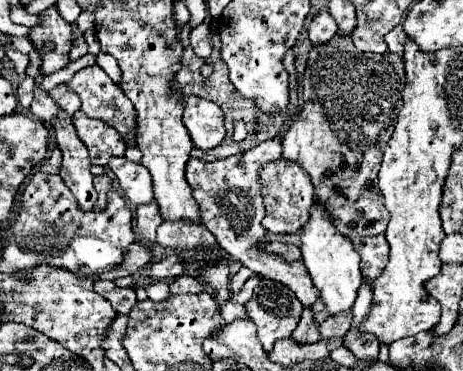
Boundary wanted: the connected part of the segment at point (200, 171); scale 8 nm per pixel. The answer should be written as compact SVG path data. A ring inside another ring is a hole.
M280 138L266 140L256 148L214 162L202 162L190 158L186 164L186 180L192 188L192 196L200 206L202 224L216 236L220 246L254 274L270 280L278 280L288 286L304 306L318 300L318 288L312 284L310 274L302 262L286 262L276 254L262 254L262 242L266 242L266 228L260 224L264 218L264 204L260 194L260 168L266 162L278 160L282 156Z

